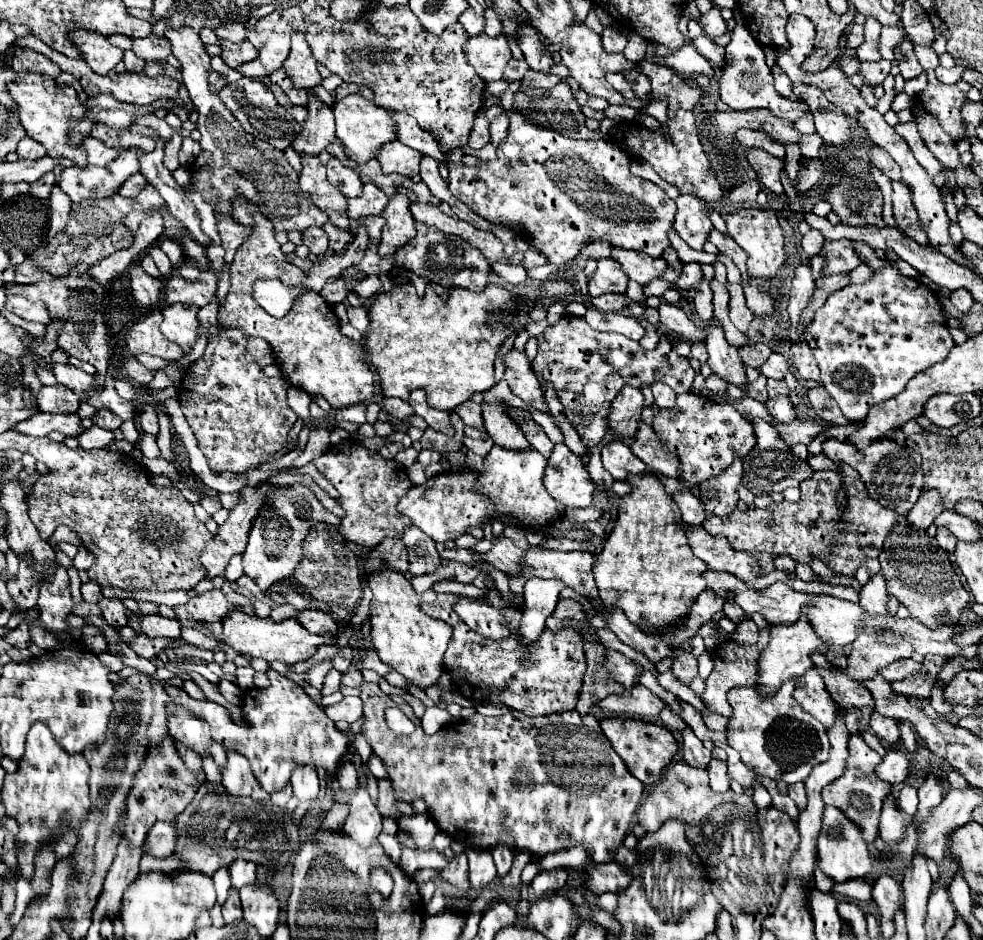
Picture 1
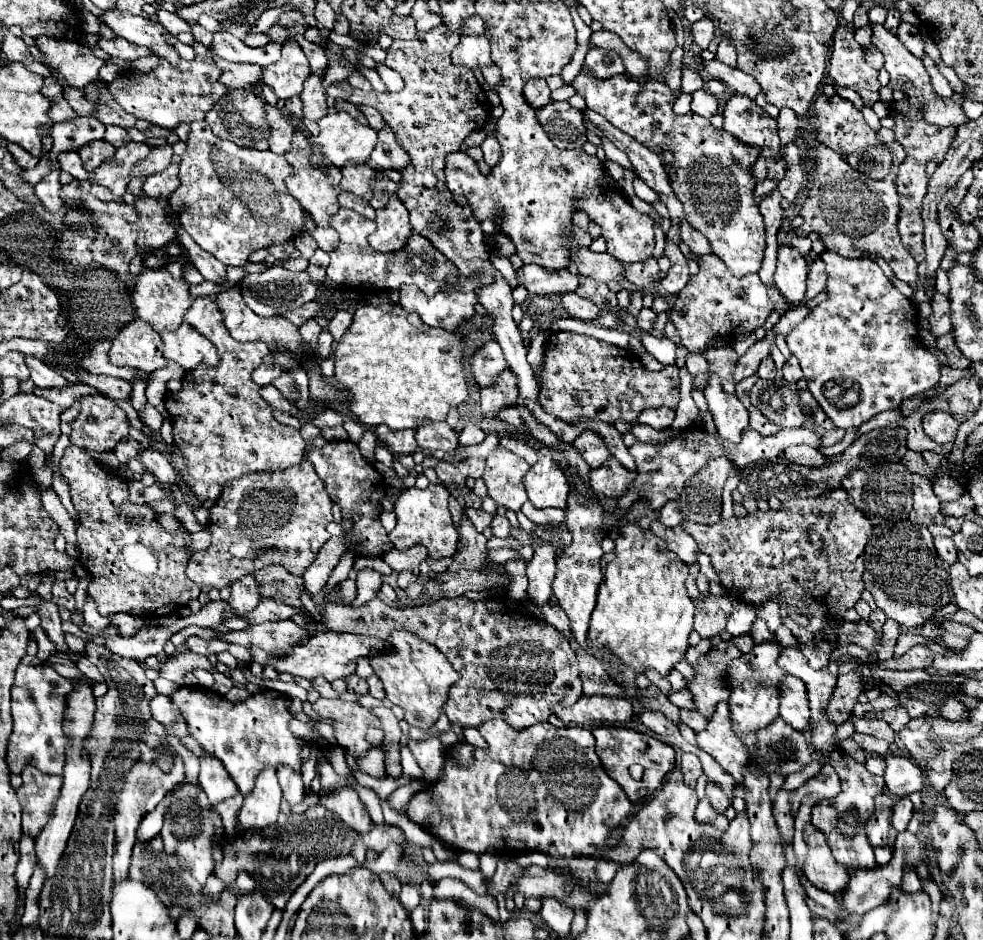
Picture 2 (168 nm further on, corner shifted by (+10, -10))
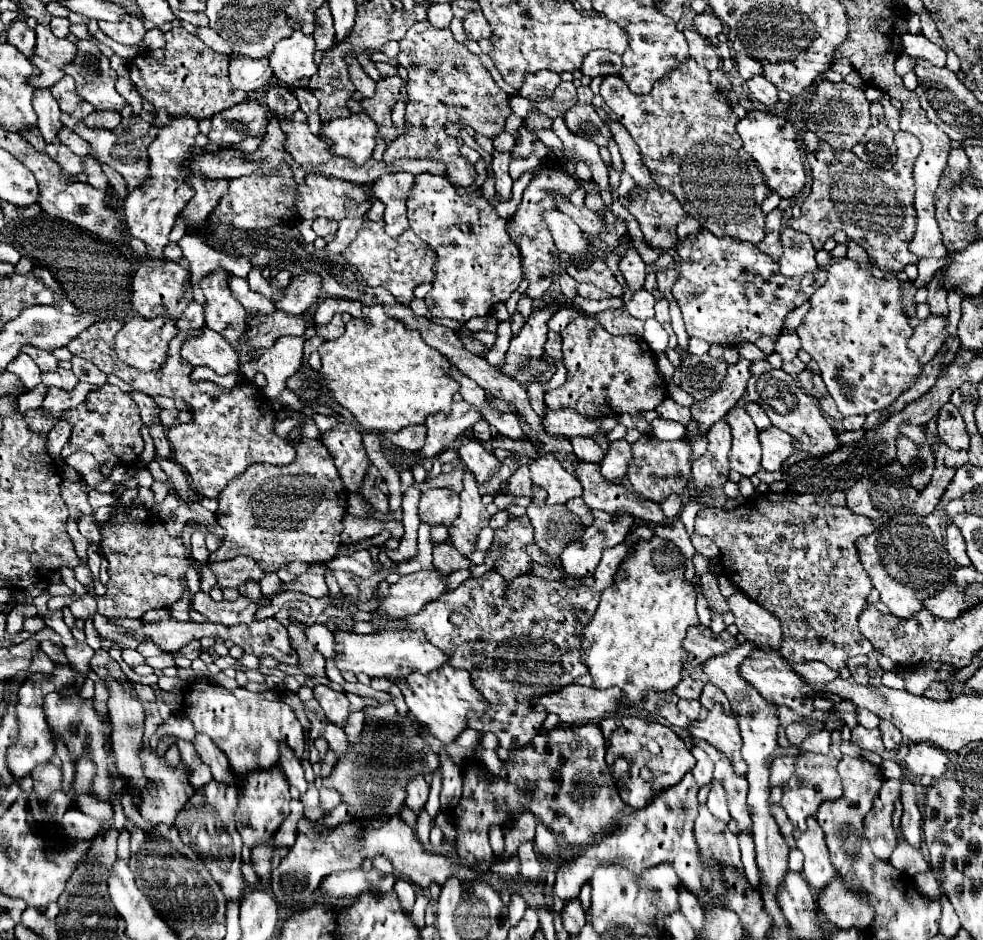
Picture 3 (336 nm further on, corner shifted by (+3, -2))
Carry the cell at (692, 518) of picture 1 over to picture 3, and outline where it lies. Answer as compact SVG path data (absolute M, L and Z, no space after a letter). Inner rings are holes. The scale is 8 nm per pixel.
M669 495L669 497L661 503L661 509L663 509L665 517L669 517L669 519L677 519L679 513L681 513L681 509L683 509L683 503L681 503L679 495Z

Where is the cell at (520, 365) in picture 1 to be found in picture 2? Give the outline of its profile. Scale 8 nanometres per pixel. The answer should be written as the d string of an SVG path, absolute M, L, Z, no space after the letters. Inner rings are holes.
M496 341L484 343L470 359L470 369L474 373L474 379L486 387L496 381L502 369L506 369L506 359L502 357L502 349Z

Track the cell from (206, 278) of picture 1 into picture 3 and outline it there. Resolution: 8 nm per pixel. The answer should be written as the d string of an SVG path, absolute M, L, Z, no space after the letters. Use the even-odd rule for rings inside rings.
M147 259L135 273L133 299L131 299L131 303L135 305L135 311L143 317L151 317L151 311L165 303L167 315L173 321L177 321L181 317L181 313L185 311L185 307L193 301L193 289L187 287L187 279L189 279L189 271L183 269L179 263L169 261L169 259L165 259L165 261L163 259Z

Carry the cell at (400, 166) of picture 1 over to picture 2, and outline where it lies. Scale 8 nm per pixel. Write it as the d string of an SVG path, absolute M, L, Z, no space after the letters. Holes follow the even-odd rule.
M346 163L342 167L342 181L340 181L340 191L346 193L354 193L356 197L370 201L372 199L372 191L370 191L370 181L374 179L374 175L378 173L378 169L370 169L366 163L360 165L350 165Z

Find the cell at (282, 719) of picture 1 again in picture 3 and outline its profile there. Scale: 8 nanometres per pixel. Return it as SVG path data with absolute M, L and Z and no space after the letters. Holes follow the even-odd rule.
M209 681L189 683L183 699L185 715L193 721L197 733L205 733L213 739L213 743L229 757L229 763L233 765L233 771L237 771L239 777L245 777L243 773L273 767L279 759L281 743L291 747L297 759L303 759L303 728L297 721L293 709L285 701L269 701L265 693L251 693L243 687L231 693Z

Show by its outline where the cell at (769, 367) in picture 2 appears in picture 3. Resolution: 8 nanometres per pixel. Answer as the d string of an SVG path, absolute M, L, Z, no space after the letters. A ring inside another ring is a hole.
M781 333L781 337L775 343L775 353L781 355L783 361L793 361L797 357L797 351L801 349L799 337L795 333Z

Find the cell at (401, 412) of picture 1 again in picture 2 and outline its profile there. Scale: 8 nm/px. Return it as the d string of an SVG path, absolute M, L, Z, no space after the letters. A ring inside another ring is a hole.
M380 425L374 429L376 437L380 443L384 443L386 447L390 447L390 451L394 455L412 455L418 445L416 445L416 437L412 429L402 429L402 431L392 431L386 425Z

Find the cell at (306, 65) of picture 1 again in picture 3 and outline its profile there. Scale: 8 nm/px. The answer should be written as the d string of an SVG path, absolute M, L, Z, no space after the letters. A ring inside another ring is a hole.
M293 31L293 35L281 39L275 45L275 49L269 55L269 67L273 69L273 75L281 83L293 85L317 73L313 53L315 53L313 37L301 31Z

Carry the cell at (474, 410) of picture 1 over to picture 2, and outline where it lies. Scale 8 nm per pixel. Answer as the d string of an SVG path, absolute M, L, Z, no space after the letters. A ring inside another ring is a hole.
M468 423L466 429L460 433L460 445L478 445L484 441L484 437L486 437L486 433L478 425Z

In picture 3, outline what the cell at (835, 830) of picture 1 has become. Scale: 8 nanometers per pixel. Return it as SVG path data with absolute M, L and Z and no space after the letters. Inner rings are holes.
M809 817L807 829L795 831L795 839L797 839L797 847L805 855L805 869L803 869L805 881L809 881L809 885L815 889L823 889L839 873L831 865L825 835L823 835L823 829L817 825L817 819Z

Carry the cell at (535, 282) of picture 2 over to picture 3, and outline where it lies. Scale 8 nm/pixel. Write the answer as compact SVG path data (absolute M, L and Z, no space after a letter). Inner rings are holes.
M599 258L595 259L591 265L587 265L587 267L571 265L569 275L577 283L593 284L615 297L623 294L623 287L617 282L606 263Z

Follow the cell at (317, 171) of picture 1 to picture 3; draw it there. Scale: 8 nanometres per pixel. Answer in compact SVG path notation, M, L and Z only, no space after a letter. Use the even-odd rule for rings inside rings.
M295 111L291 121L281 121L281 125L287 125L287 127L281 127L287 135L285 149L287 153L291 153L295 163L311 165L315 171L319 171L321 165L333 157L333 153L329 151L329 145L325 145L321 137L309 131L307 115L303 111Z

